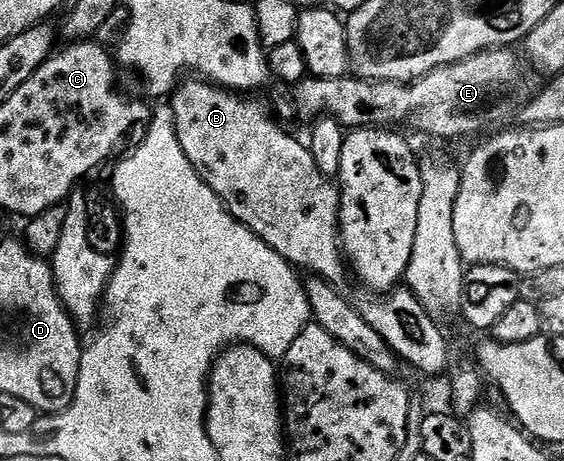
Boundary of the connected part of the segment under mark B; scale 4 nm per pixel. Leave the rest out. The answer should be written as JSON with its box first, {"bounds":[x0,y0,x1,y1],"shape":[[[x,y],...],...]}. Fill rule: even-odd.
{"bounds":[170,77,350,288],"shape":[[[188,77],[171,92],[170,110],[172,120],[182,145],[182,153],[194,165],[196,172],[214,189],[214,193],[224,202],[229,213],[242,225],[249,227],[255,235],[274,253],[278,253],[287,263],[301,272],[312,271],[315,278],[325,279],[334,287],[343,288],[350,279],[350,271],[342,258],[340,245],[340,189],[329,176],[324,175],[314,165],[312,152],[303,142],[287,135],[272,120],[268,107],[260,97],[245,97],[243,94],[218,87],[199,77]]]}

